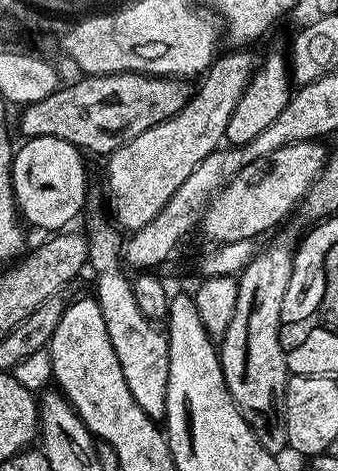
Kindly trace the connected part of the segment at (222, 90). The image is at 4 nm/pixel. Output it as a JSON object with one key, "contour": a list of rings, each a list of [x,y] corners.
{"contour":[[[249,51],[229,52],[233,53],[222,52],[214,60],[204,74],[205,82],[202,83],[201,90],[198,93],[196,90],[174,117],[169,117],[155,127],[135,135],[135,139],[125,142],[108,154],[109,166],[105,169],[105,185],[109,188],[109,209],[113,212],[114,219],[112,218],[112,220],[122,230],[141,231],[147,223],[151,223],[151,219],[155,219],[155,215],[159,215],[159,211],[163,211],[163,207],[169,202],[171,195],[175,195],[175,191],[179,191],[179,187],[183,187],[183,179],[187,179],[187,175],[191,175],[191,171],[195,171],[195,167],[203,159],[207,159],[207,155],[214,153],[225,141],[228,119],[232,117],[250,77],[255,72],[255,61],[253,63],[253,57]]]}

